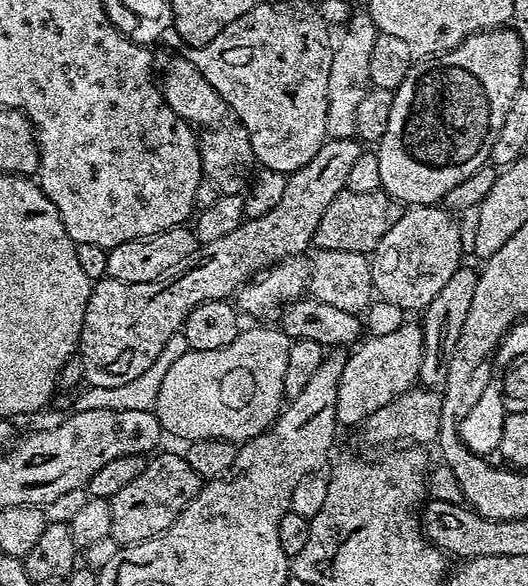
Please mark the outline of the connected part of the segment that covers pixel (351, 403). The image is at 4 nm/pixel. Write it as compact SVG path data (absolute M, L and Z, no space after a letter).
M404 323L390 335L368 336L355 351L355 354L352 352L348 356L345 371L341 371L341 383L337 387L337 419L343 427L362 426L367 417L373 415L373 411L385 407L385 403L397 399L397 395L401 395L419 381L423 326L419 323Z

